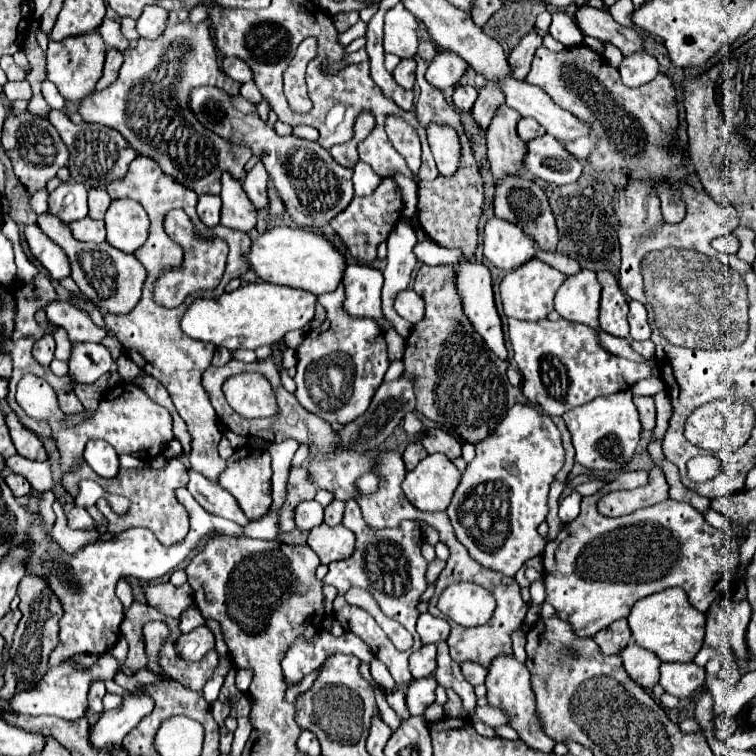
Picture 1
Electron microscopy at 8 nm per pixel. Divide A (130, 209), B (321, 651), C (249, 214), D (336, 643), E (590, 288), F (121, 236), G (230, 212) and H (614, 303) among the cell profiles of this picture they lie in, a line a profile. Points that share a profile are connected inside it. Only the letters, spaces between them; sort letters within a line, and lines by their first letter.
A F
B D
C G
E
H

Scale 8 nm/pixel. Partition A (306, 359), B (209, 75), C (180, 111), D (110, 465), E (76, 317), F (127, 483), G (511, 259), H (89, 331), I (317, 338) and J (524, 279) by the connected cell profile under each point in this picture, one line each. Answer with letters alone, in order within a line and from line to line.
A I
B C
D
E H
F
G
J

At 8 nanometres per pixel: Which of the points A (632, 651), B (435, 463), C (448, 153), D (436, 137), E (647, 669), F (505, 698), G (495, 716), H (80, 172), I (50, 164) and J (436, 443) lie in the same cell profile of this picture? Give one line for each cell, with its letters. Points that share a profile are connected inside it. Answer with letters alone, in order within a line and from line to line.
A E
B
C D
F
G
H
I
J

